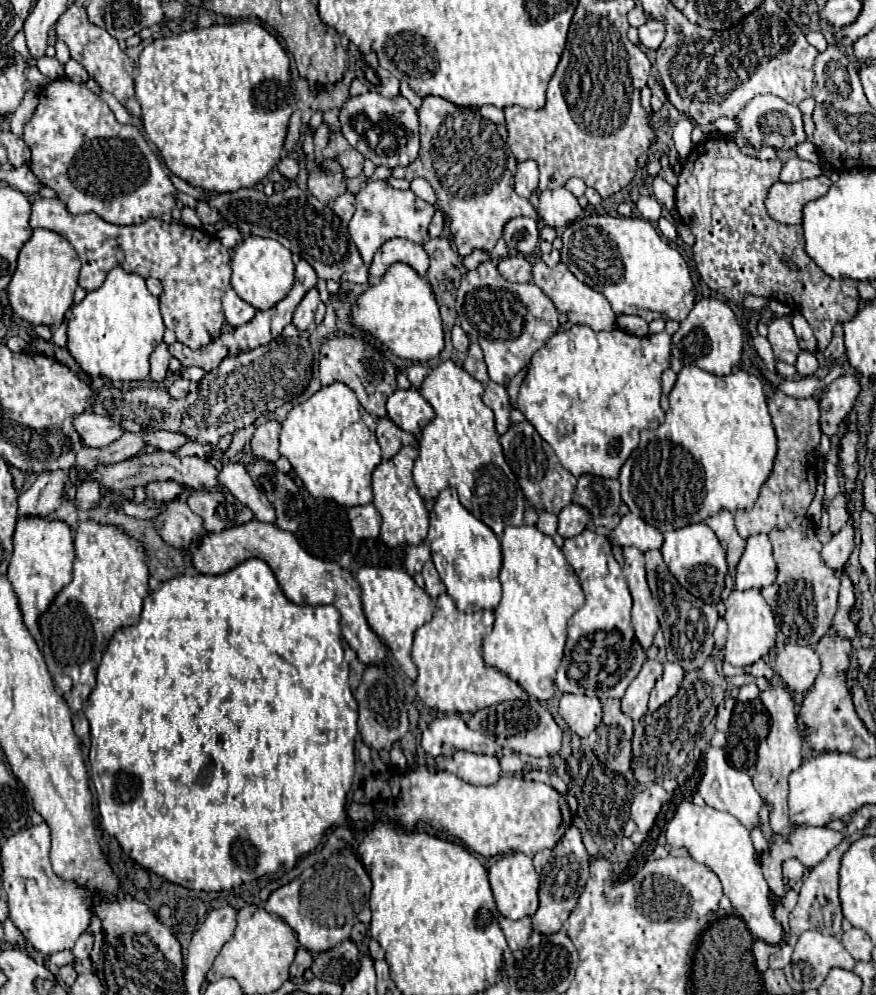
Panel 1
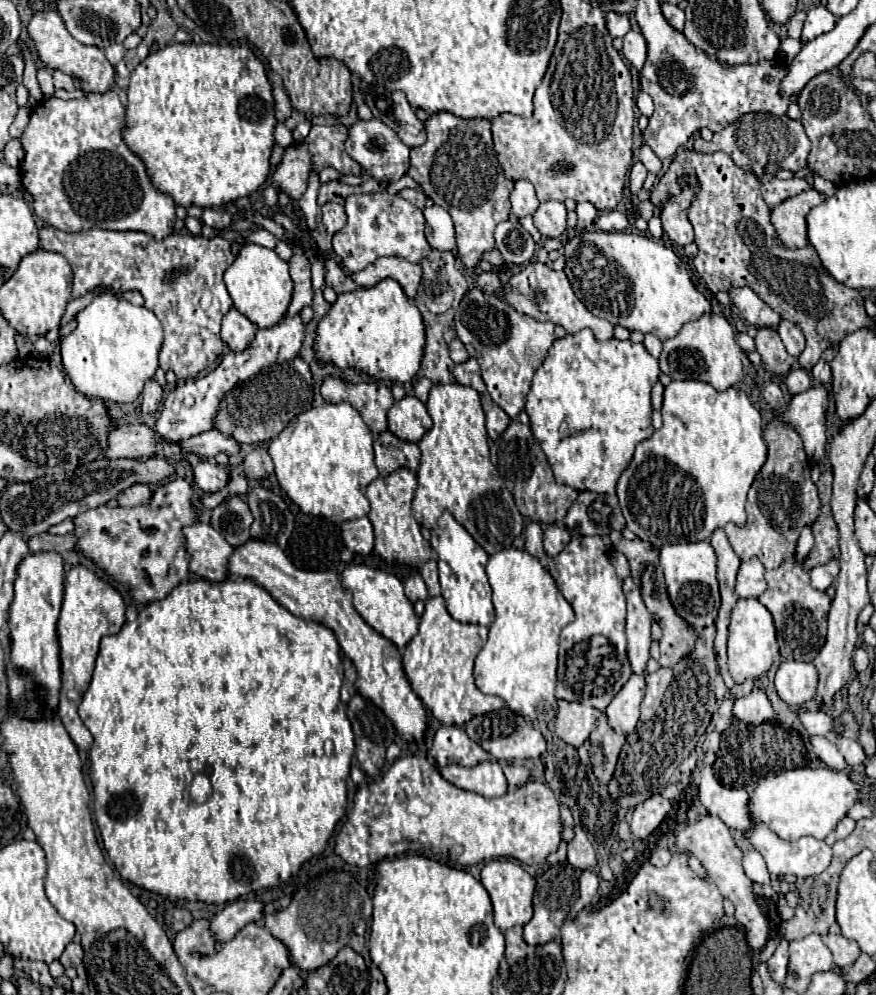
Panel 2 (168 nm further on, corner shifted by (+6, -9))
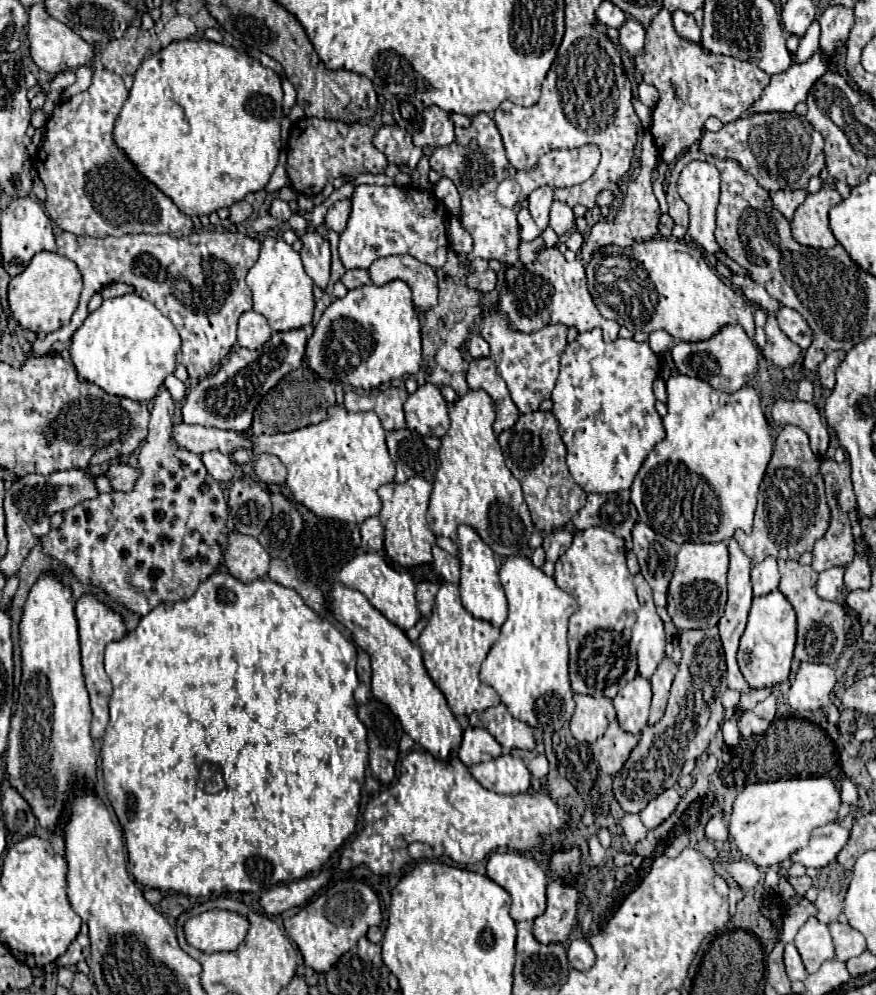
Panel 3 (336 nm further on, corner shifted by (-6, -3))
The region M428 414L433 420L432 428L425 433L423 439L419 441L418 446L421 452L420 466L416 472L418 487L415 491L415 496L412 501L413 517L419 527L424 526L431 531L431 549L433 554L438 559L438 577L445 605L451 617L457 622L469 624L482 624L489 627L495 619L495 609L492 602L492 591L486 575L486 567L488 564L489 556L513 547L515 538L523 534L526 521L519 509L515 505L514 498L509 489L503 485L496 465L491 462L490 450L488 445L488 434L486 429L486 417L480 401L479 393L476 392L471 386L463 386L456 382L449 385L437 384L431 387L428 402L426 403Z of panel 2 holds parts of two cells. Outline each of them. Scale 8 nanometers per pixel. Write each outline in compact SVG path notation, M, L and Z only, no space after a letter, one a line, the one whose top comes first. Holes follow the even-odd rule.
M456 382L449 385L433 385L426 408L433 420L433 426L418 443L421 459L416 472L418 487L412 501L413 517L419 527L424 526L430 531L436 530L437 521L445 511L448 511L487 555L492 556L513 547L515 538L523 534L526 521L519 513L510 490L503 485L496 465L491 462L486 417L479 393L471 386L463 386Z
M445 511L437 521L436 530L431 531L431 549L438 559L438 577L445 605L451 617L457 622L469 624L482 624L489 627L495 619L495 609L492 602L492 591L486 575L489 560L487 552L475 542L471 534L453 518L451 513Z

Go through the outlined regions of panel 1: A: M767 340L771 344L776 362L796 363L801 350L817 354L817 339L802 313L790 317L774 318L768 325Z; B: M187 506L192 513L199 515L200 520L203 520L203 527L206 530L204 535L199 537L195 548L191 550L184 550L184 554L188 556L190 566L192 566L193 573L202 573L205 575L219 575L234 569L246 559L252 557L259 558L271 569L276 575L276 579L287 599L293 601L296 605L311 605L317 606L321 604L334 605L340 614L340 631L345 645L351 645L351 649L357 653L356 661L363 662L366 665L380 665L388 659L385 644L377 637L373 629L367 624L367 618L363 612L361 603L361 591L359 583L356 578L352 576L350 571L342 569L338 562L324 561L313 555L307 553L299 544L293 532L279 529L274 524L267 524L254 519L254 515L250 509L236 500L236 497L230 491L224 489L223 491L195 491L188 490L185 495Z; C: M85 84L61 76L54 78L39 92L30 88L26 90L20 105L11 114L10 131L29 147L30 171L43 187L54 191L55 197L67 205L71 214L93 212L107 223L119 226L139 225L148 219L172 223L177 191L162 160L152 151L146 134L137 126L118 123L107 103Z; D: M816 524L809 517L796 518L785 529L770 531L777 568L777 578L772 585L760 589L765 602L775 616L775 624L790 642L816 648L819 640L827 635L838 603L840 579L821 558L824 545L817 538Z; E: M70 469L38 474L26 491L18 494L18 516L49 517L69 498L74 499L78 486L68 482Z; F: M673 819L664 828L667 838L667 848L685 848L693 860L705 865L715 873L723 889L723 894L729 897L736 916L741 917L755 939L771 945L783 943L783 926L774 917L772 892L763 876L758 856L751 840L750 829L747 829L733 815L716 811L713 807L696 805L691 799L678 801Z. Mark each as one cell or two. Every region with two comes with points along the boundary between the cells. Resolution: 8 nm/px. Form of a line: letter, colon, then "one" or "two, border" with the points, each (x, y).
A: two, border (789, 317), (789, 322), (798, 340), (798, 345), (802, 349)
B: two, border (253, 518), (235, 526), (206, 532)
C: two, border (38, 92), (38, 103), (32, 116), (23, 127), (22, 137)
D: one
E: one
F: one

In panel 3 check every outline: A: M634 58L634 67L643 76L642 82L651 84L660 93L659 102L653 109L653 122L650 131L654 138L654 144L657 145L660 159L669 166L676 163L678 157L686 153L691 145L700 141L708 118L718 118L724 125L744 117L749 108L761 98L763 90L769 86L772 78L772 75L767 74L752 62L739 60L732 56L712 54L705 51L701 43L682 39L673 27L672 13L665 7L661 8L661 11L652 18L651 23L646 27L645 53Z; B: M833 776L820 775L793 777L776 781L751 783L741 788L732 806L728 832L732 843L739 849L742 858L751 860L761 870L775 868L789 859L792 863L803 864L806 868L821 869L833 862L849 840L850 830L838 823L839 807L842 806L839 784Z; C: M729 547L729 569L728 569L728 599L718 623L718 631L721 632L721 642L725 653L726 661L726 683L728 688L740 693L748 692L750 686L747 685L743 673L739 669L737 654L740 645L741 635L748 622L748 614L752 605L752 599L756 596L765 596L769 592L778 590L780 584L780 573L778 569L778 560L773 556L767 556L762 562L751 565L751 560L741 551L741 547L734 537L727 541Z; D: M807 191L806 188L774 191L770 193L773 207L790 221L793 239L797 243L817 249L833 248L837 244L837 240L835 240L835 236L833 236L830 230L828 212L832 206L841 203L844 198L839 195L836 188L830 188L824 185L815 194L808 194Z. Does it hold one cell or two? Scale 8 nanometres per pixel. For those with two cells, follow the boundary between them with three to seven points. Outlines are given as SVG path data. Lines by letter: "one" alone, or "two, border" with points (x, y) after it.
A: one
B: two, border (837, 823), (829, 822), (817, 827), (810, 834), (808, 841), (789, 858)
C: two, border (752, 565), (749, 572), (749, 580), (751, 592), (754, 596)
D: two, border (808, 194), (792, 213), (790, 221)

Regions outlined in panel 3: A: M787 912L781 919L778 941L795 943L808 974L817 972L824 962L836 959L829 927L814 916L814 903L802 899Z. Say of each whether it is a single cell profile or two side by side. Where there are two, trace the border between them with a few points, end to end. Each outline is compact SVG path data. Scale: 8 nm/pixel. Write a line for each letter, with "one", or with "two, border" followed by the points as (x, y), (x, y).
A: two, border (813, 916), (811, 915), (798, 929), (793, 939), (794, 942)

